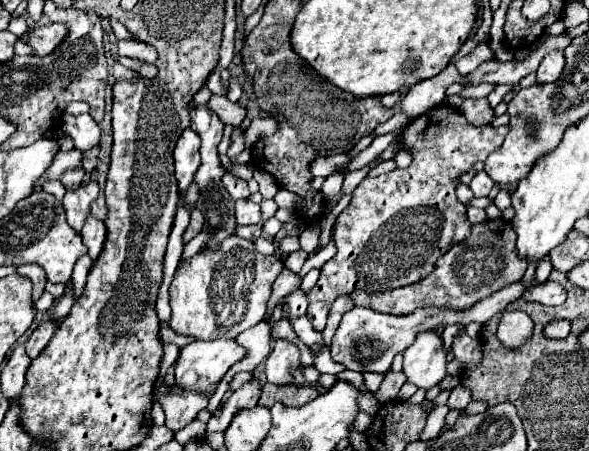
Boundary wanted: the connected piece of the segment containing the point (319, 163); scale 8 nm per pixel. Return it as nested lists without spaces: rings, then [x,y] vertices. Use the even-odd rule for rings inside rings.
[[[345,153],[332,156],[318,156],[317,161],[313,161],[313,165],[309,165],[309,171],[311,171],[313,177],[327,177],[337,167],[345,169],[347,163],[349,163],[349,157]]]

